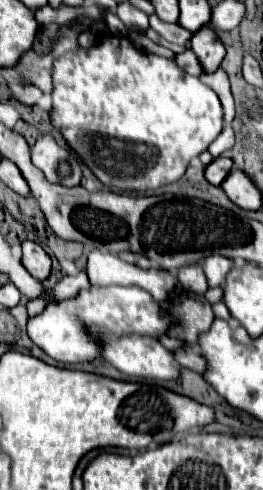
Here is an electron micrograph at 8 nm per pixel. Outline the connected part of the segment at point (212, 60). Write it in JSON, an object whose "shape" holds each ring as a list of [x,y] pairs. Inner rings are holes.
{"shape":[[[211,22],[193,34],[191,50],[199,56],[199,62],[203,64],[203,68],[207,68],[207,72],[215,72],[225,56],[225,46],[217,38],[215,26]]]}

